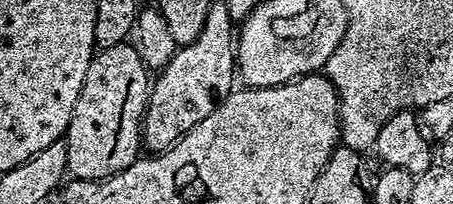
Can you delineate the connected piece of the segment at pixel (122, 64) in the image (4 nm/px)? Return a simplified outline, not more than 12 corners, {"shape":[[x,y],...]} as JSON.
{"shape":[[128,43],[92,56],[65,134],[67,173],[103,181],[136,161],[144,65]]}

